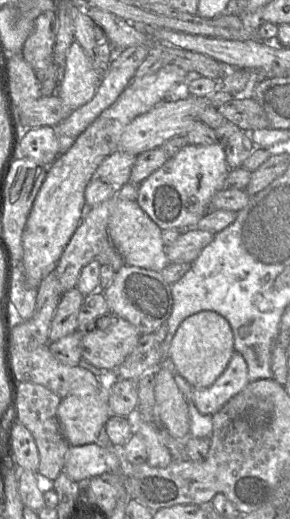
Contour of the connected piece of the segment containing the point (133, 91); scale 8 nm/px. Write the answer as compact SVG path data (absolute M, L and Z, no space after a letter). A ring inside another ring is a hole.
M166 63L157 72L145 75L141 78L133 78L130 84L123 90L116 101L105 109L75 140L73 145L64 154L59 155L56 160L48 166L47 175L43 182L29 213L25 229L22 235L23 258L22 270L28 286L38 289L42 280L54 269L70 241L72 235L81 222L82 210L86 204L85 189L93 173L101 162L118 151L118 144L122 133L127 125L137 116L151 110L164 100L177 100L180 97L190 95L187 92L186 82L190 77L200 75L189 75L179 66Z

